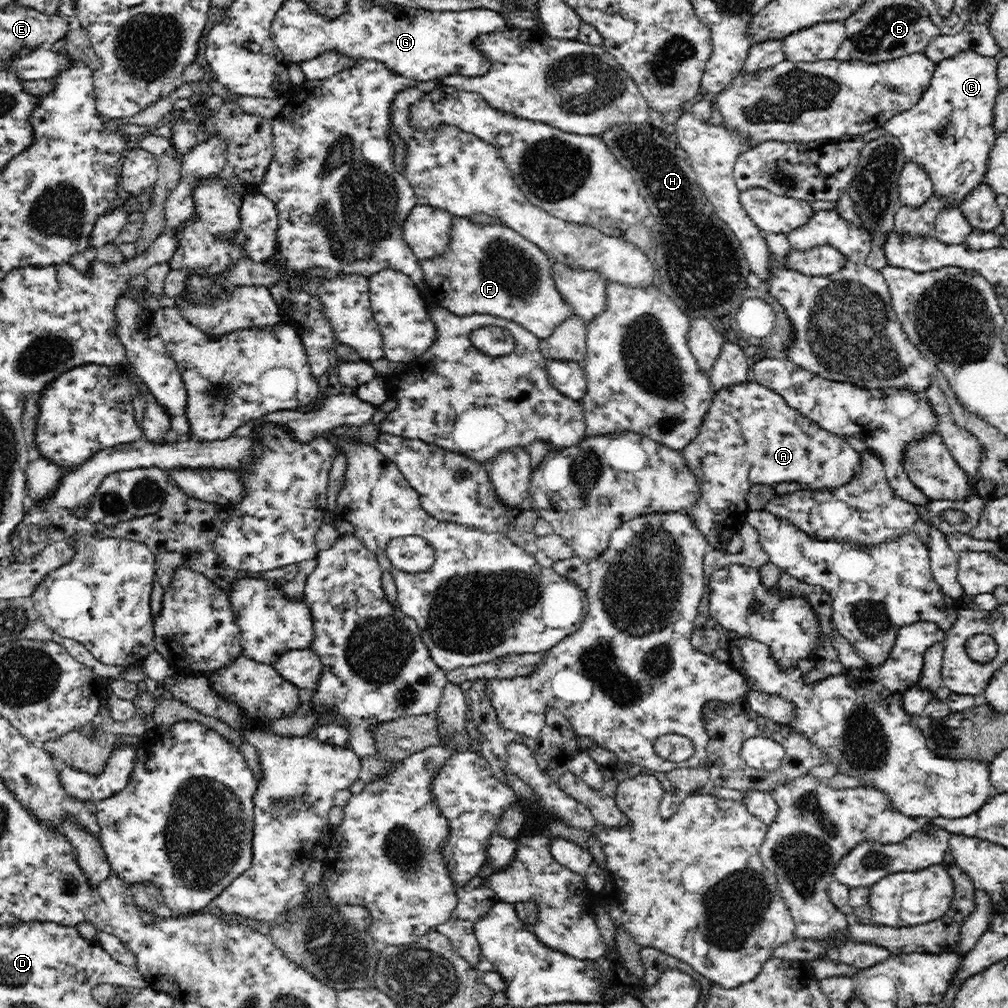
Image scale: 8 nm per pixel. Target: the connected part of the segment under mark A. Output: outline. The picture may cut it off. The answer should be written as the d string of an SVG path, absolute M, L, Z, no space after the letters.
M754 380L736 383L734 386L726 386L722 388L722 390L715 391L715 394L712 396L712 400L710 400L708 410L703 416L696 438L693 438L692 442L689 442L683 448L682 455L684 455L686 463L688 463L688 468L692 470L692 473L697 477L698 483L700 483L700 498L696 500L696 504L694 504L694 506L684 508L679 512L692 518L694 525L696 525L696 529L704 535L704 538L711 549L722 549L722 551L725 550L725 546L730 542L730 538L735 534L738 534L740 530L745 527L745 518L750 511L747 508L745 496L748 489L753 484L767 484L771 486L773 484L780 484L780 482L796 482L796 484L802 484L802 488L826 490L826 488L842 486L844 483L852 480L853 476L858 474L858 471L861 470L860 462L862 462L861 452L856 451L856 449L854 449L846 439L838 437L834 435L834 433L820 428L818 423L802 416L798 410L788 406L788 403L779 394L776 394L767 386L762 386Z

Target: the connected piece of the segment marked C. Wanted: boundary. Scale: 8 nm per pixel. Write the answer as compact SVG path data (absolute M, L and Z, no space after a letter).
M963 50L954 56L937 62L930 86L924 91L920 100L884 122L886 132L895 136L902 143L907 161L916 162L932 179L933 193L938 198L945 198L945 209L952 206L959 208L966 202L972 190L985 183L985 174L988 168L989 152L994 146L995 130L995 100L999 92L997 77L998 58L984 56L974 51Z

